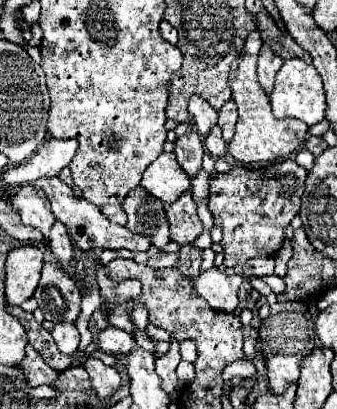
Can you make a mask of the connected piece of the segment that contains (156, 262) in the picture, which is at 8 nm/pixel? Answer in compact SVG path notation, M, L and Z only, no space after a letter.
M179 252L166 253L163 255L154 255L148 261L147 264L154 268L173 267L177 263Z

